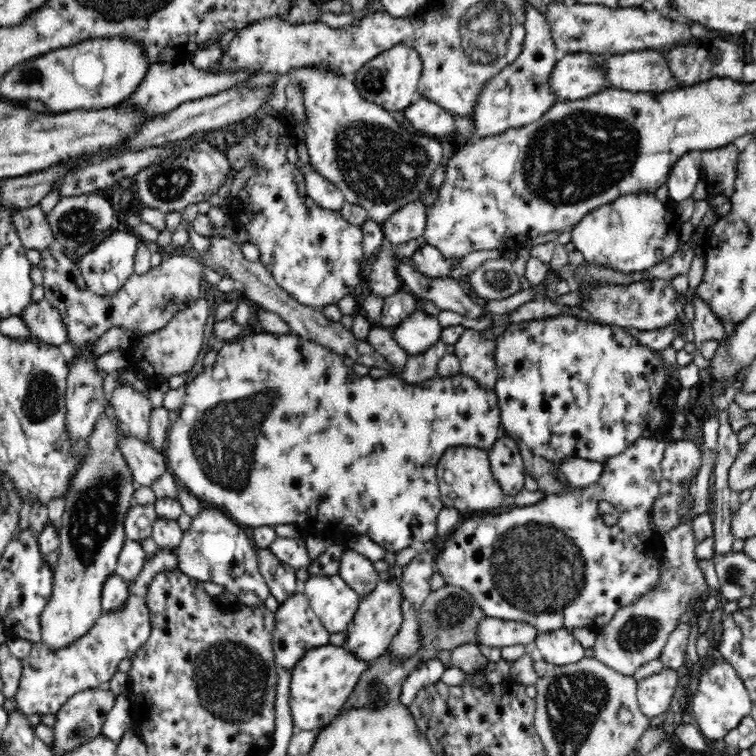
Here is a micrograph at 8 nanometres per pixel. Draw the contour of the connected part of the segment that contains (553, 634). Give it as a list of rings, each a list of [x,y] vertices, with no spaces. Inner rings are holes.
[[[567,629],[538,632],[533,641],[540,650],[543,659],[554,666],[572,664],[584,658],[585,648]]]

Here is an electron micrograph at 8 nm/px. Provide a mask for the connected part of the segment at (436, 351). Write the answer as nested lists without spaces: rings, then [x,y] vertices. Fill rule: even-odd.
[[[440,337],[428,350],[419,355],[409,355],[405,362],[400,378],[408,383],[418,384],[420,381],[435,377],[438,361],[447,352],[445,342]]]

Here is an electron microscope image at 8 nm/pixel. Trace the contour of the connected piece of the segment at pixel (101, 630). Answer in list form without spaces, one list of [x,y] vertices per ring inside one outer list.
[[[158,548],[153,557],[146,557],[136,578],[127,582],[128,596],[124,604],[119,609],[103,611],[90,632],[56,652],[42,641],[32,643],[30,654],[21,660],[23,671],[15,697],[16,707],[28,716],[57,713],[72,696],[89,688],[108,687],[106,684],[118,671],[118,664],[124,658],[132,658],[152,634],[152,617],[146,603],[150,582],[159,572],[179,571],[179,548]]]

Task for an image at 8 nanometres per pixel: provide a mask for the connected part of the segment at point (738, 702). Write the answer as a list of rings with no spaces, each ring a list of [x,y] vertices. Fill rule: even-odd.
[[[720,661],[707,668],[700,677],[697,692],[690,703],[693,721],[706,739],[722,740],[738,726],[743,716],[750,714],[752,702],[746,685],[730,663]]]

